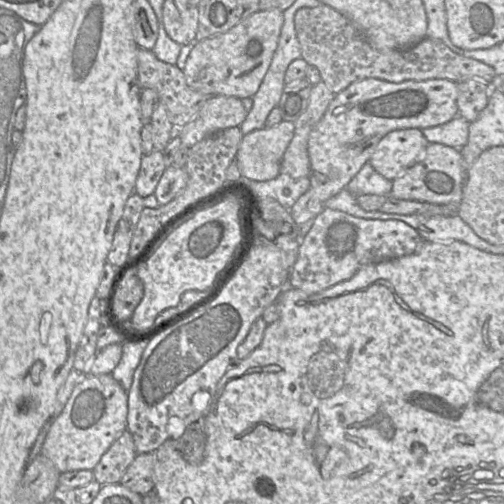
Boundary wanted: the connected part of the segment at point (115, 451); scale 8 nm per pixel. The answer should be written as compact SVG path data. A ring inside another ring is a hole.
M128 431L123 432L94 468L95 481L101 485L120 484L137 455L132 435Z

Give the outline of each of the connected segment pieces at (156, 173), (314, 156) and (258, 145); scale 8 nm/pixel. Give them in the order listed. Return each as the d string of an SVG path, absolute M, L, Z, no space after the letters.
M153 150L151 153L144 155L141 159L134 192L142 198L154 194L165 169L166 163L163 152Z
M376 78L353 82L335 94L322 119L312 129L308 139L310 160L310 187L290 209L290 215L299 228L314 220L325 209L325 202L346 188L351 179L369 162L379 141L394 130L425 129L444 124L459 115L457 83L448 79L406 80L392 83Z
M282 121L271 128L245 134L235 157L241 176L255 181L275 179L281 173L281 160L294 129L294 122Z

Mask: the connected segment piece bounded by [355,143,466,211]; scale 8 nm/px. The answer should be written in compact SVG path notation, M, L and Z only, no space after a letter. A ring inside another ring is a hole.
M429 143L423 156L392 180L392 190L388 195L360 194L355 197L357 203L366 211L379 210L389 198L458 206L462 198L465 176L460 150L443 144Z

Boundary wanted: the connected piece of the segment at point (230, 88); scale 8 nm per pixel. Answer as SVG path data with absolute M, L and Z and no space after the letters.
M277 8L258 10L224 33L193 42L183 69L188 86L207 96L252 98L270 66L283 22L283 11Z

